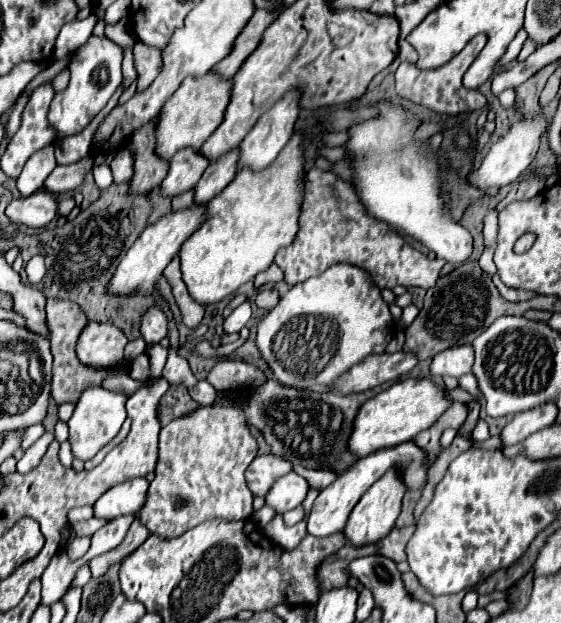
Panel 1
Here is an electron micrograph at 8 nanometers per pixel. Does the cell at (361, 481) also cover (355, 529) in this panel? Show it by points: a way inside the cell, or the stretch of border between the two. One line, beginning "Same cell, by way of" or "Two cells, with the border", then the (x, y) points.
Two cells, with the border (342, 533), (348, 521), (348, 516), (358, 503), (358, 500), (368, 491), (370, 486), (373, 486), (390, 470), (398, 471), (401, 474), (407, 490)

